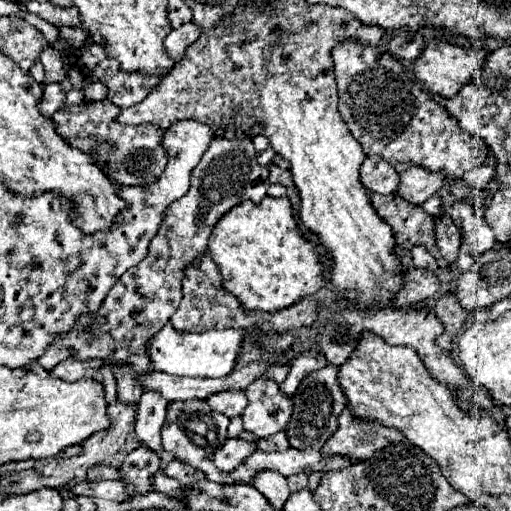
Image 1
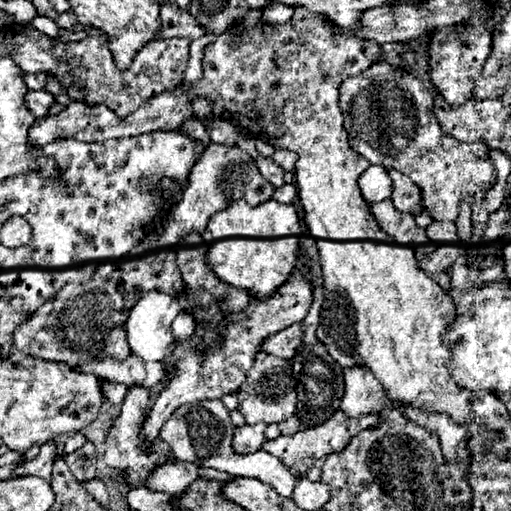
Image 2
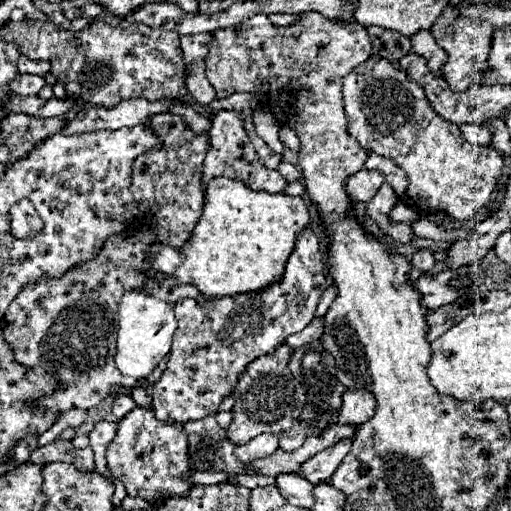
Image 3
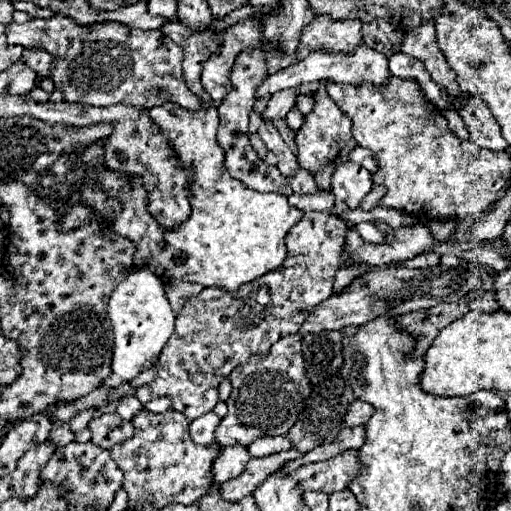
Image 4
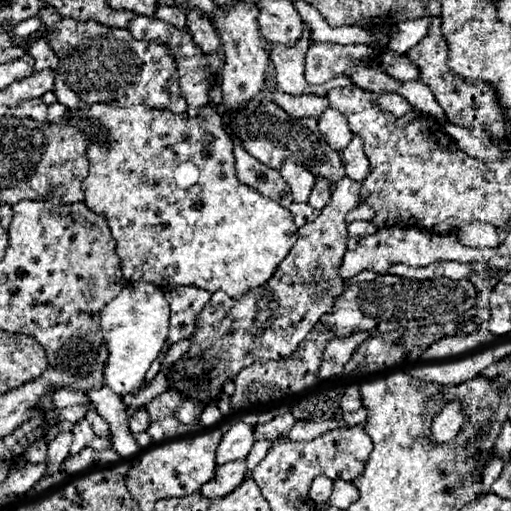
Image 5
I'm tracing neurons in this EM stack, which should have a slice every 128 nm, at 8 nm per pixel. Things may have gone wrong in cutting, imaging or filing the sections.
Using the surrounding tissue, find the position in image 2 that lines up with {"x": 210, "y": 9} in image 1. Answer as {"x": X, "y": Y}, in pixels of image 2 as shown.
{"x": 210, "y": 19}

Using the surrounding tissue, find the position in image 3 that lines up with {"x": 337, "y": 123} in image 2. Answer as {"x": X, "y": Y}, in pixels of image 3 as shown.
{"x": 337, "y": 112}

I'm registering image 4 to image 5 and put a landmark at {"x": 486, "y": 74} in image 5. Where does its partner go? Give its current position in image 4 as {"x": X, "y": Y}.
{"x": 483, "y": 67}

